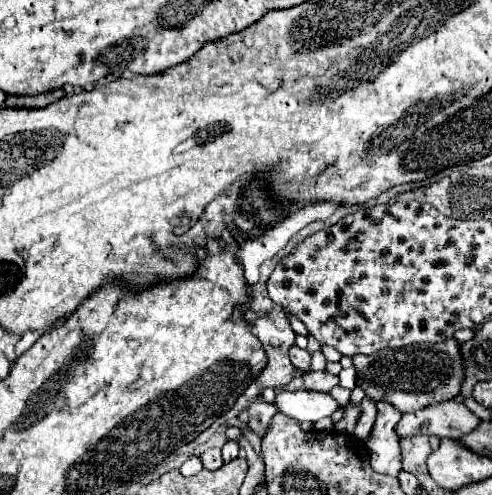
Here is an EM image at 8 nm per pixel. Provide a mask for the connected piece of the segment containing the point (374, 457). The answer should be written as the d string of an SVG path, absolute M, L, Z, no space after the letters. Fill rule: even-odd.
M377 401L377 421L373 425L371 437L367 441L367 453L373 471L383 475L399 475L401 457L399 457L399 437L395 425L401 419L401 413L385 403Z

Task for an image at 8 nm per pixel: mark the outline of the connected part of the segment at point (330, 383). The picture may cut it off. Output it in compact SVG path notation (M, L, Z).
M311 371L303 375L303 379L309 391L331 391L335 385L339 385L339 377L329 371Z

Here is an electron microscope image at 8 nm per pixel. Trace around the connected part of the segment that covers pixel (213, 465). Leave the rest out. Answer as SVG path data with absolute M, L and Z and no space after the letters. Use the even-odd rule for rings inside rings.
M207 449L203 455L201 455L201 463L205 469L209 471L215 471L223 465L223 459L221 459L221 449Z

